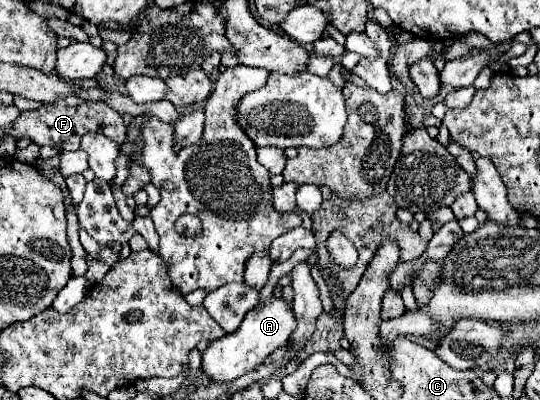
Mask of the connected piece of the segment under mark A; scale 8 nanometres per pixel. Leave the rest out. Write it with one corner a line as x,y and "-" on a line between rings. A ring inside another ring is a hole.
271,295
267,303
259,303
255,309
251,309
237,331
227,333
215,341
209,343
209,347
203,353
203,371
213,381
233,381
249,371
255,371
275,349
285,347
295,331
295,313
293,307
277,295

